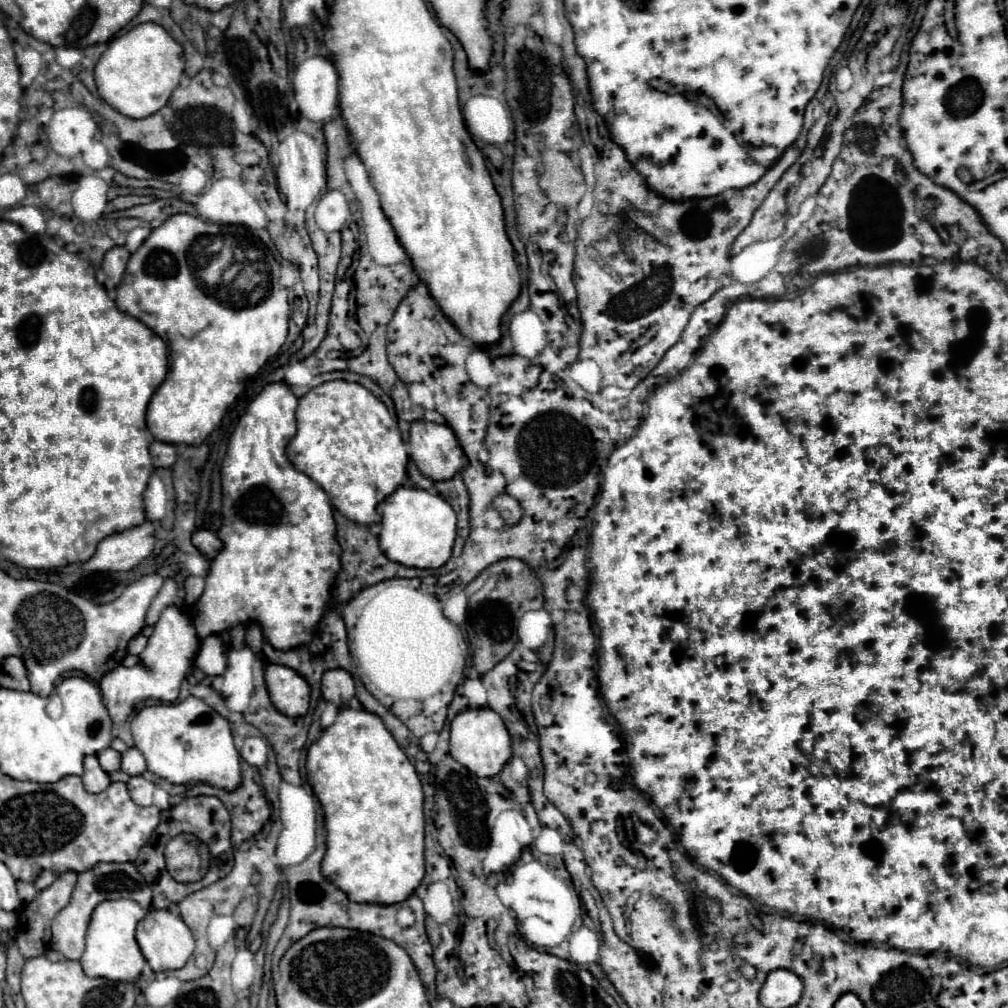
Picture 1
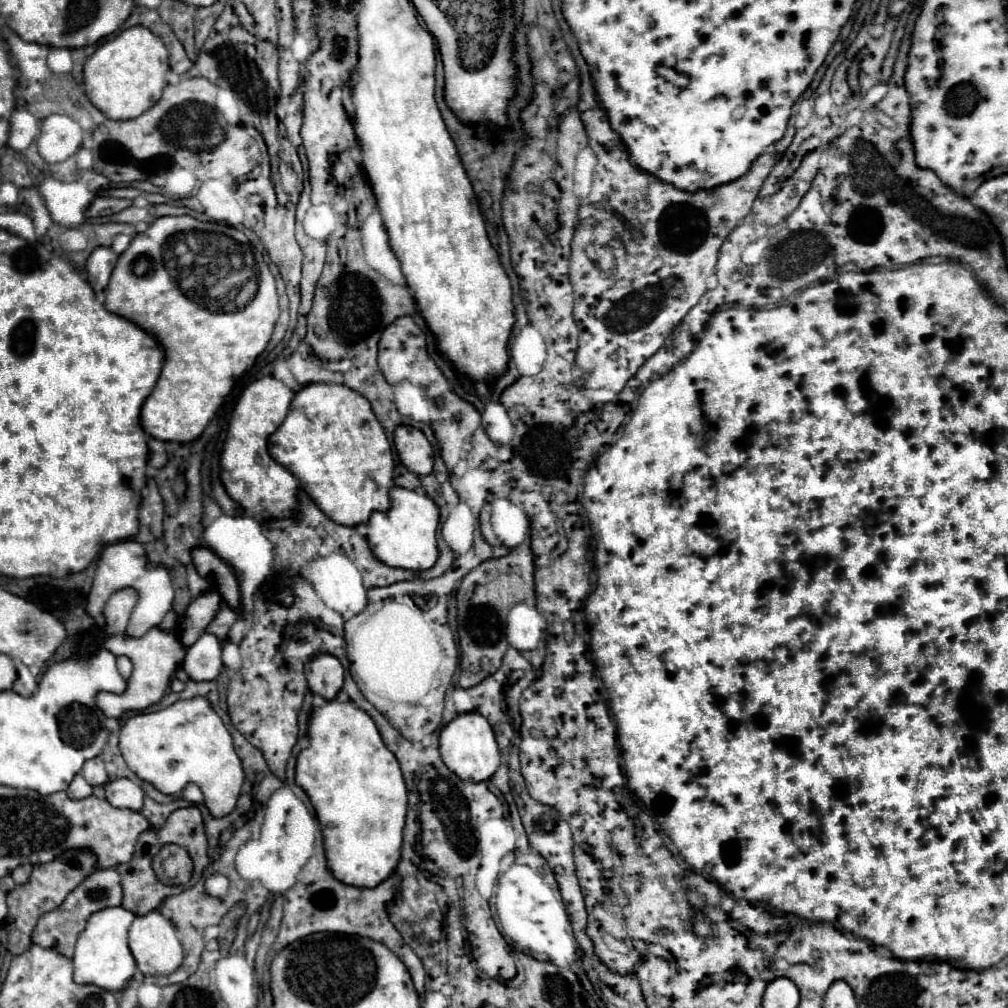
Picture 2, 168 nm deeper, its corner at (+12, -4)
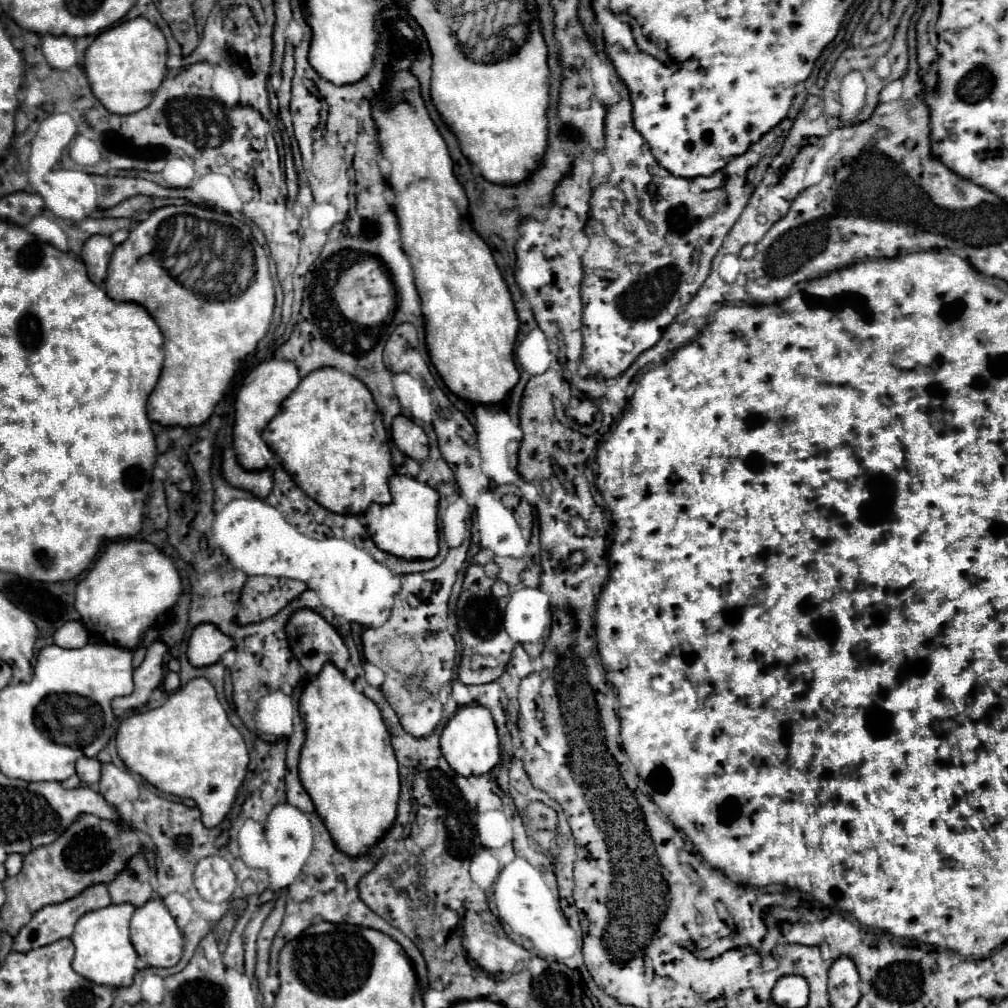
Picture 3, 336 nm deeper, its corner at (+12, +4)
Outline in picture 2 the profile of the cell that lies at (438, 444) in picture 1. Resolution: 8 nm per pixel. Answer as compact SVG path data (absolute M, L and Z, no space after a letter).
M399 425L393 441L401 463L411 473L425 477L433 471L433 447L419 429L411 425Z

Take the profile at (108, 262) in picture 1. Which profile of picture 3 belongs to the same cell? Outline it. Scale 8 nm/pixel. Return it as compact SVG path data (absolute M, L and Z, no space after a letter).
M91 235L85 241L83 251L81 251L81 259L83 259L85 267L87 267L89 279L95 285L103 283L103 279L107 275L107 265L109 265L113 249L115 249L115 245L105 235Z

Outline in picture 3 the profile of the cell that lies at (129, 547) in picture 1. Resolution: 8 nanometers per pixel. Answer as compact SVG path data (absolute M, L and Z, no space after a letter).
M137 539L111 541L105 547L105 551L99 555L95 565L89 569L85 579L79 581L75 589L75 609L81 615L81 621L91 637L97 637L97 641L105 645L115 645L115 647L135 651L141 643L141 635L157 623L157 617L169 613L171 607L177 605L181 591L183 587L175 565L155 545Z

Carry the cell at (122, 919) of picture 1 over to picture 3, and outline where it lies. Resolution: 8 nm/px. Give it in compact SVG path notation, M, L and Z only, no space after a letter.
M129 903L121 905L109 905L97 911L85 913L73 931L73 945L75 945L75 959L73 969L83 975L85 979L107 985L107 987L129 987L135 977L135 963L137 963L137 951L131 945L129 939L129 919L133 915L135 907Z

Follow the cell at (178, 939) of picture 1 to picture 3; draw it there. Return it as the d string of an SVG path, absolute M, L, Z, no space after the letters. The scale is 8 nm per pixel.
M149 899L143 907L135 909L131 917L131 943L137 955L149 967L173 967L179 963L183 951L183 935L161 899Z

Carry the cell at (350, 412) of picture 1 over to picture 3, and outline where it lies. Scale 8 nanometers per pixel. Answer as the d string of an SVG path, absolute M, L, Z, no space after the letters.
M331 367L311 371L281 403L279 413L267 423L263 429L263 441L279 455L283 469L295 479L295 483L329 511L341 515L361 515L371 503L391 503L387 481L393 467L387 431L369 389L349 373Z

